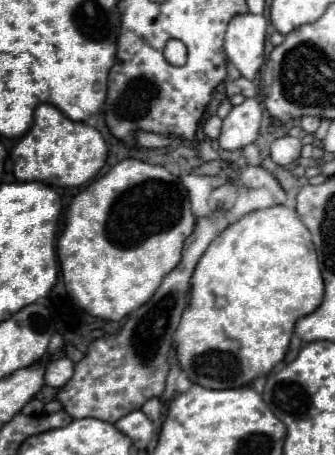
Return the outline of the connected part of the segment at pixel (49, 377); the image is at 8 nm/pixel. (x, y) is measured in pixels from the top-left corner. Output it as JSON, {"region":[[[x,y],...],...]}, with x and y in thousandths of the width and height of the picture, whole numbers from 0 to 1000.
{"region":[[[179,782],[179,787],[149,791],[137,800],[137,809],[131,809],[131,840],[149,853],[179,853],[179,848],[191,848],[209,835],[215,818],[221,818],[215,791],[197,787],[197,782]]]}

